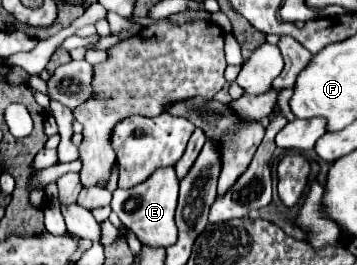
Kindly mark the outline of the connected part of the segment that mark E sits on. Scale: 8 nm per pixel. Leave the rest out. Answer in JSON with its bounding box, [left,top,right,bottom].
[111,167,179,247]

